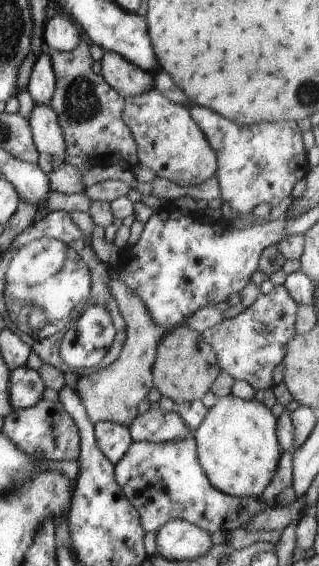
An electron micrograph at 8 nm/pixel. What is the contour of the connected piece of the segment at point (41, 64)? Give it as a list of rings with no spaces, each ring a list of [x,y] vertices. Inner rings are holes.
[[[43,49],[33,64],[27,90],[35,103],[49,105],[56,87],[50,50]]]

